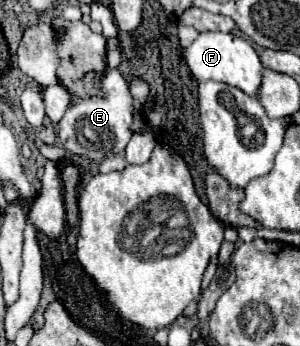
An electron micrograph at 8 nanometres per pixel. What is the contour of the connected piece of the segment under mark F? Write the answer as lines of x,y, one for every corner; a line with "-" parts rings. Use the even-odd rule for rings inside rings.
202,32
186,50
184,50
184,60
192,72
192,76
196,80
218,80
218,82
226,82
230,86
240,88
242,92
256,96
256,88
260,86
260,70
262,70
262,62
258,58
258,52
254,50
254,46
242,38
236,36
232,32

